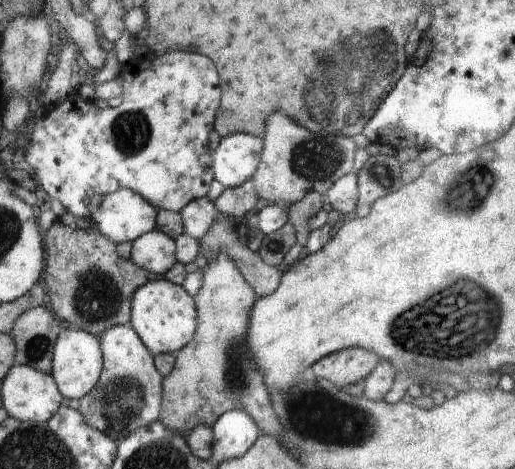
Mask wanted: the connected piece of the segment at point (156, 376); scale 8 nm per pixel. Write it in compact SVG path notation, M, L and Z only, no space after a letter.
M131 325L112 327L99 336L99 341L102 346L104 370L94 389L79 400L77 410L85 416L87 424L105 432L118 443L127 435L137 431L140 427L153 423L160 417L163 412L164 376L155 367L153 353L142 342L138 332Z

